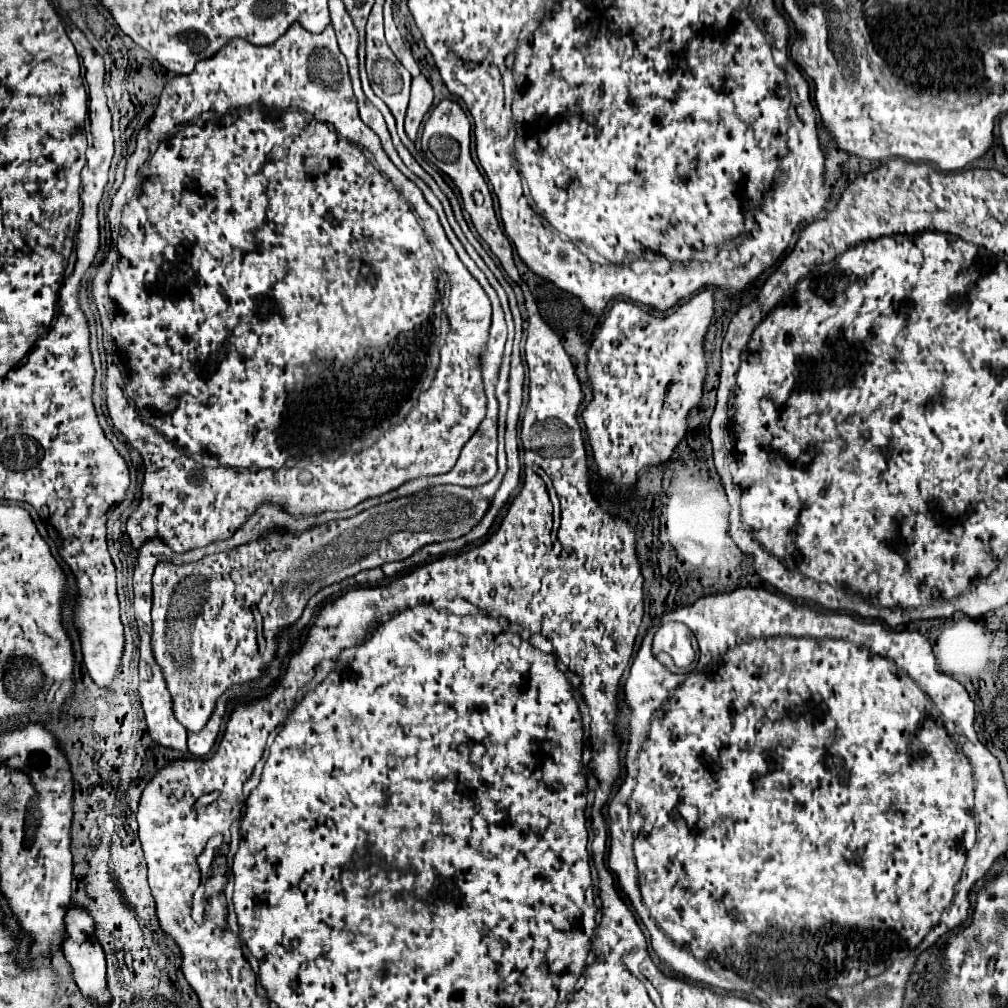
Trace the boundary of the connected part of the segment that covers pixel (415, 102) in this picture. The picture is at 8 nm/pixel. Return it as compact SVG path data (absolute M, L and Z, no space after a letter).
M420 74L418 78L412 78L412 92L410 92L410 104L406 112L406 134L410 140L416 140L420 122L428 108L432 106L432 86L430 82Z

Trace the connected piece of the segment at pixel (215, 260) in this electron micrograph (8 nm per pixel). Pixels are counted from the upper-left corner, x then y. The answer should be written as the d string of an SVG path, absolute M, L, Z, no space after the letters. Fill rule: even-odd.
M294 22L294 26L290 26L290 30L286 30L286 34L282 34L282 38L278 38L278 42L270 46L254 46L242 38L240 40L232 38L214 58L198 62L192 74L174 76L164 86L162 96L158 100L158 108L152 120L140 130L136 142L138 142L136 154L146 154L148 158L136 172L138 184L134 194L124 190L128 190L126 186L134 182L132 180L134 174L130 170L132 162L138 160L128 160L126 178L116 196L112 198L112 206L108 210L112 250L108 250L106 258L102 260L102 266L98 266L98 274L90 284L92 300L98 308L107 339L111 328L109 308L116 306L112 314L110 334L118 344L120 364L117 366L112 361L107 362L105 387L109 416L112 418L114 428L120 430L132 444L132 448L140 452L146 468L142 484L142 500L128 518L126 528L132 548L138 550L146 540L160 538L168 548L182 554L230 538L230 534L234 534L234 530L238 530L238 526L242 526L264 502L276 504L282 510L288 510L288 514L294 514L298 518L318 516L328 510L338 512L354 508L362 500L382 496L414 478L450 472L460 456L462 446L472 438L482 418L486 416L486 394L480 360L490 334L492 306L484 288L466 270L466 266L462 266L456 250L450 246L438 222L436 212L424 200L420 188L412 180L408 180L396 166L394 170L382 170L374 154L366 150L366 146L380 146L380 142L378 136L358 116L346 58L340 54L334 28L328 26L320 34L310 34L298 22ZM438 277L447 277L451 285L446 309L450 320L450 332L446 344L440 348L440 366L436 370L436 376L434 374L430 376L422 374L426 370L420 368L422 366L420 338L440 336L438 326L434 326ZM388 384L398 384L400 392L408 390L410 394L406 394L406 398L398 398L398 402L392 404ZM294 414L298 414L298 454L294 452L292 446L292 428L290 428Z

